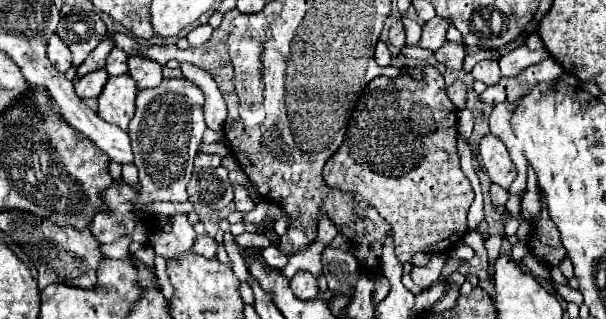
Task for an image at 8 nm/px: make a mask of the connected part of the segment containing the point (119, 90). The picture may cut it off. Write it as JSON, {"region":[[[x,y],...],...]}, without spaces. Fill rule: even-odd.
{"region":[[[130,75],[108,77],[108,83],[98,97],[98,115],[126,131],[130,119],[134,117],[136,91],[136,83]]]}

